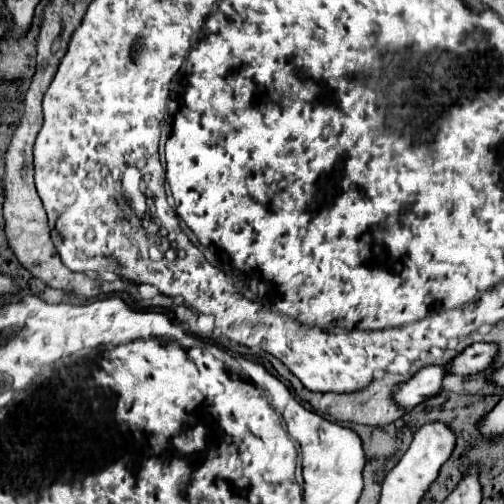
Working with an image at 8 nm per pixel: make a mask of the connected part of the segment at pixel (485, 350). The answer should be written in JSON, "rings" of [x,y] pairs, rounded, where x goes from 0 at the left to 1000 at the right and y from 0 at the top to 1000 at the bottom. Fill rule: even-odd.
{"rings":[[[964,679],[937,683],[905,710],[897,710],[897,718],[889,722],[889,742],[909,742],[909,746],[948,742],[976,718],[980,702],[984,702],[984,683],[964,683]]]}

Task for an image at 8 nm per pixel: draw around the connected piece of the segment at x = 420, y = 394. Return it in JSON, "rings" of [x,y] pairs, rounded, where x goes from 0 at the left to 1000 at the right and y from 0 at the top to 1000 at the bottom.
{"rings":[[[873,726],[837,730],[813,754],[790,762],[790,774],[778,782],[782,798],[802,813],[817,813],[821,806],[829,806],[833,798],[841,798],[873,774],[881,742],[885,738]]]}

